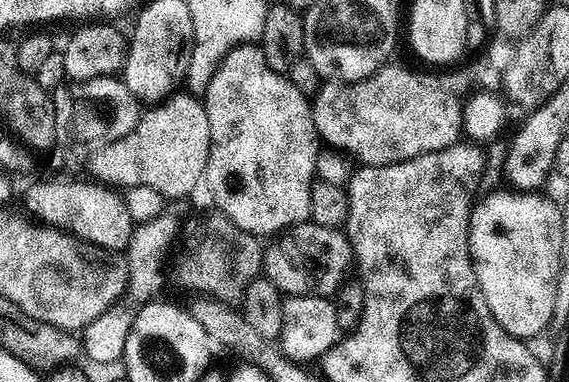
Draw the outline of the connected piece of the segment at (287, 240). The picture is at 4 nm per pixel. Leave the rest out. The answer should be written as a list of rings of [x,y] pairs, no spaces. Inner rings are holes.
[[[305,221],[293,227],[292,232],[283,232],[273,239],[271,246],[265,247],[262,255],[264,276],[283,295],[315,294],[317,298],[330,298],[337,295],[347,272],[354,262],[354,251],[346,254],[346,245],[350,239],[342,242],[346,237],[341,229],[333,230],[312,221]]]

